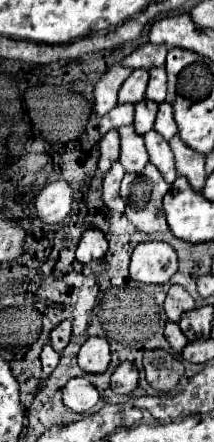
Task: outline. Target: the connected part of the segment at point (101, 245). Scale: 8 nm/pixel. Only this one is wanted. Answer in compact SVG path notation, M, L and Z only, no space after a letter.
M91 227L87 229L77 245L77 259L81 263L91 263L93 259L103 259L107 253L107 239L103 235L103 231Z

